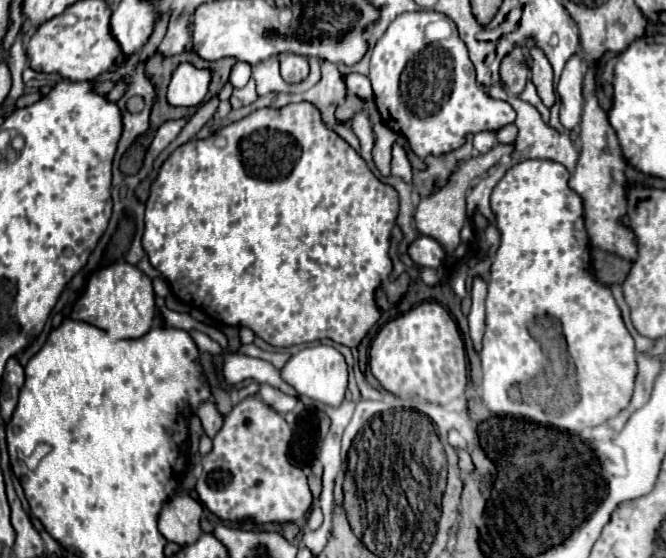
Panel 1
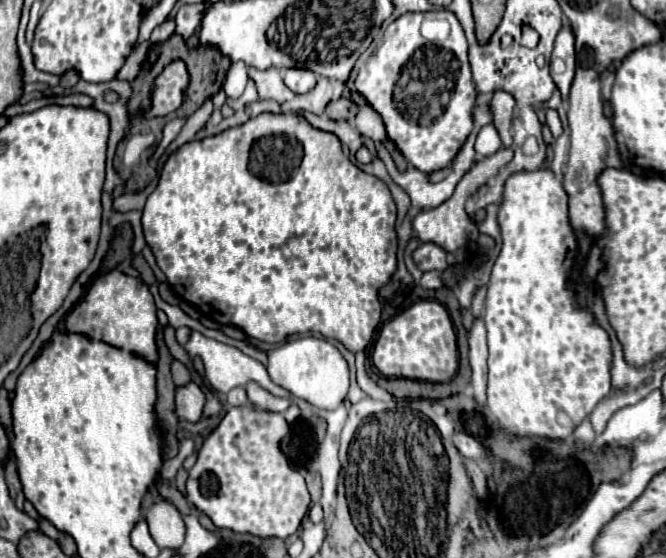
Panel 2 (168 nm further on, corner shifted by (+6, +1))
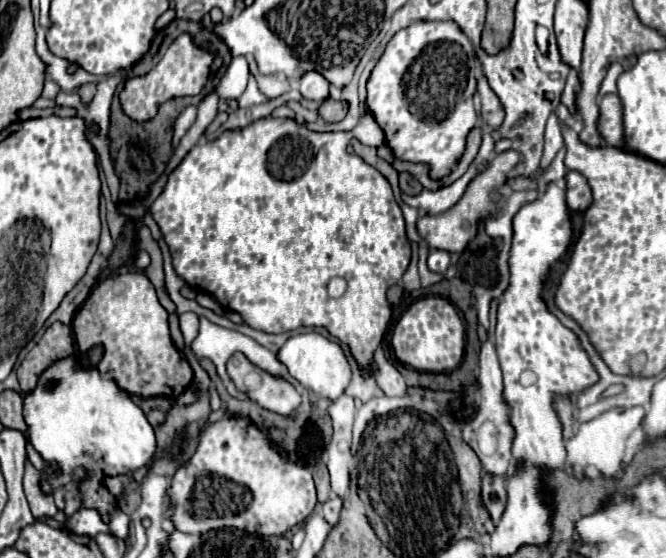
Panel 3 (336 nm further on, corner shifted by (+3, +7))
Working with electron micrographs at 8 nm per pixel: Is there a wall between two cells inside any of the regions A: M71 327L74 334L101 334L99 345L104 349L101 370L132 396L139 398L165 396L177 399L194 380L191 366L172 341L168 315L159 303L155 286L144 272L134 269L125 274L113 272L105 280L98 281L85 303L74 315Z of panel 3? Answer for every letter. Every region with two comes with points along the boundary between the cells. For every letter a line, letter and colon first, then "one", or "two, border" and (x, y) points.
A: one

